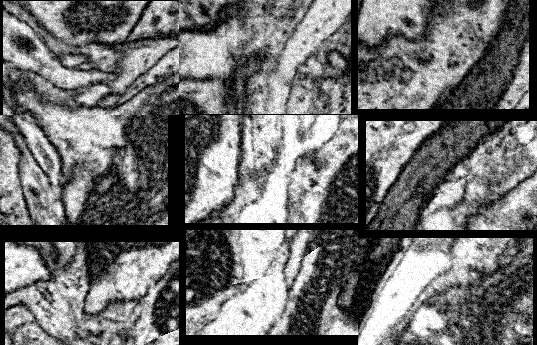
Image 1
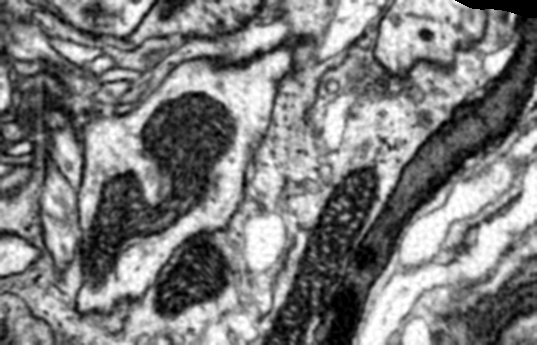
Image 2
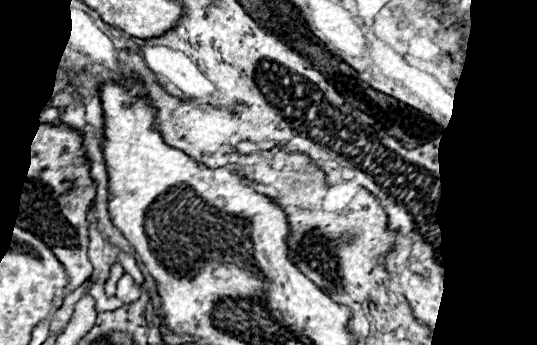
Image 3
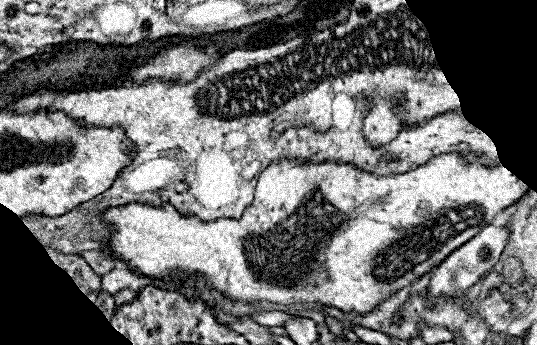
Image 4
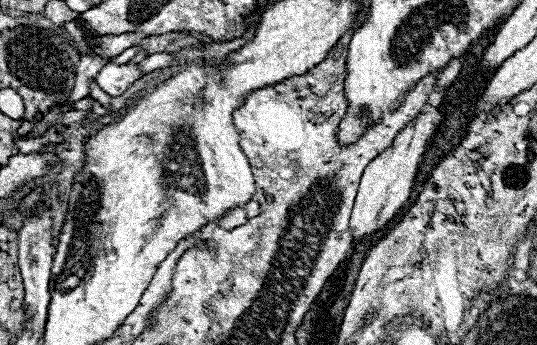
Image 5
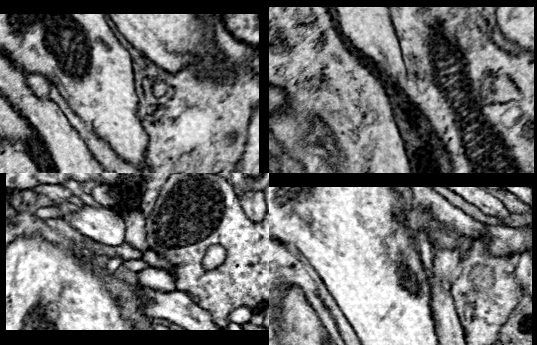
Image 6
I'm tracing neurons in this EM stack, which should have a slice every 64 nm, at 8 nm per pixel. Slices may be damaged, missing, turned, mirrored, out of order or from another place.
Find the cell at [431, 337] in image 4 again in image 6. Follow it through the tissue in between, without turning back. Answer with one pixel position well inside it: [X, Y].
[177, 308]

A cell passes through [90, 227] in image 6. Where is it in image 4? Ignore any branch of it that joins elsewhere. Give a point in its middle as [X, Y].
[304, 332]

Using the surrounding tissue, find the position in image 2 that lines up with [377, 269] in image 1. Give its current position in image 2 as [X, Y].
[368, 279]

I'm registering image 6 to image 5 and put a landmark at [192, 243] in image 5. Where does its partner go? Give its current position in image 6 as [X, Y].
[288, 250]

